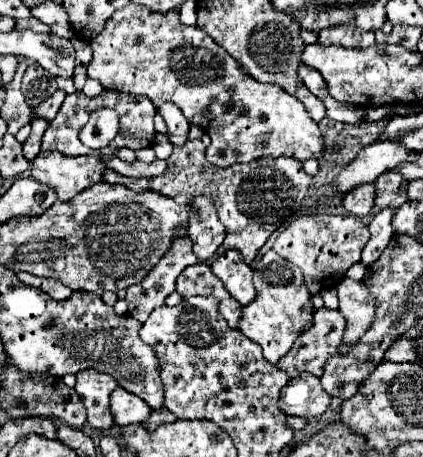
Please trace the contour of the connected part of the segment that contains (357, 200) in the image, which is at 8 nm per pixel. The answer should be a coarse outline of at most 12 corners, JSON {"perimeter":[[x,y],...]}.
{"perimeter":[[360,185],[342,197],[356,217],[374,207],[374,185]]}

